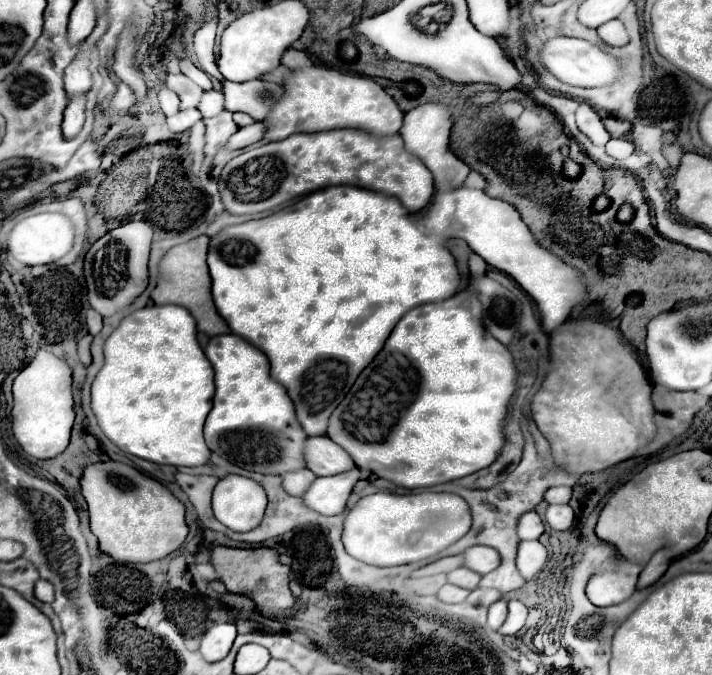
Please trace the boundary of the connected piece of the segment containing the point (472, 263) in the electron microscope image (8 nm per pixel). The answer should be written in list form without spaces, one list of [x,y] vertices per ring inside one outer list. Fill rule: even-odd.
[[[471,255],[471,259],[469,259],[469,269],[471,269],[471,281],[475,281],[475,279],[481,279],[481,277],[485,275],[487,263],[485,263],[479,255]]]

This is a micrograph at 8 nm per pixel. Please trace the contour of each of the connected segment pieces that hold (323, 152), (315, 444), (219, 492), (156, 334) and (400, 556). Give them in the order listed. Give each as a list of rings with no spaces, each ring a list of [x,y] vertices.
[[[331,129],[331,131],[321,131],[321,133],[295,133],[283,141],[267,143],[263,147],[255,147],[241,153],[239,157],[231,159],[225,165],[219,177],[221,201],[225,205],[225,211],[233,215],[251,215],[251,213],[269,211],[295,197],[301,197],[305,193],[311,193],[329,185],[355,185],[355,187],[365,187],[373,191],[383,191],[397,197],[409,211],[423,209],[433,195],[431,173],[427,171],[425,163],[417,159],[417,155],[411,155],[409,151],[405,151],[405,145],[399,133],[389,135],[389,137],[377,137],[363,129]]]
[[[327,435],[309,437],[305,443],[305,461],[315,475],[337,475],[355,467],[353,459]]]
[[[241,475],[223,477],[213,491],[215,517],[233,531],[259,527],[267,509],[267,493],[259,483]]]
[[[147,305],[129,313],[121,325],[105,341],[105,365],[91,385],[91,407],[97,415],[103,433],[125,453],[141,459],[175,465],[195,467],[209,461],[211,451],[203,443],[203,423],[211,411],[211,395],[215,393],[211,363],[197,341],[195,317],[179,305]]]
[[[381,491],[363,497],[349,509],[343,531],[347,553],[367,565],[391,567],[419,563],[445,551],[471,529],[471,513],[465,499],[453,493],[411,493],[397,495]]]

